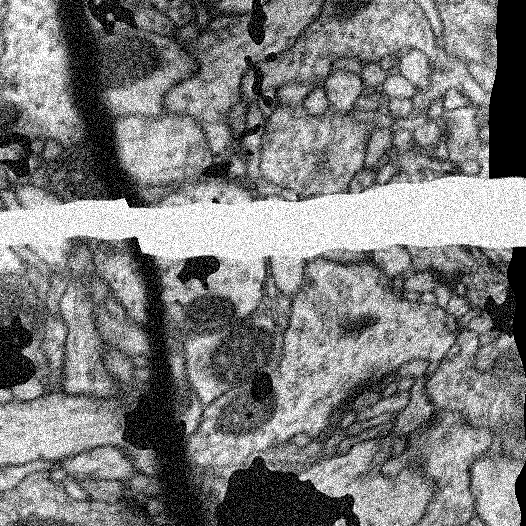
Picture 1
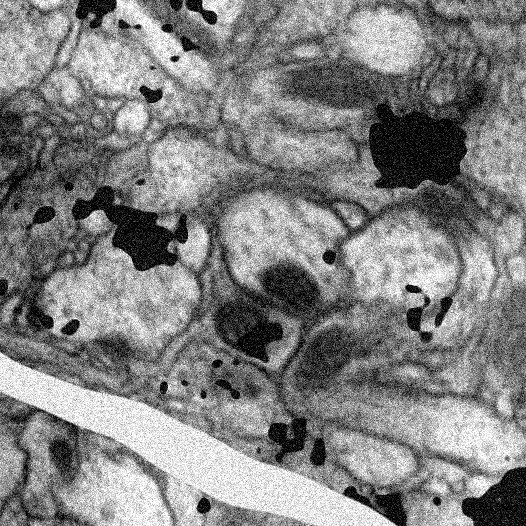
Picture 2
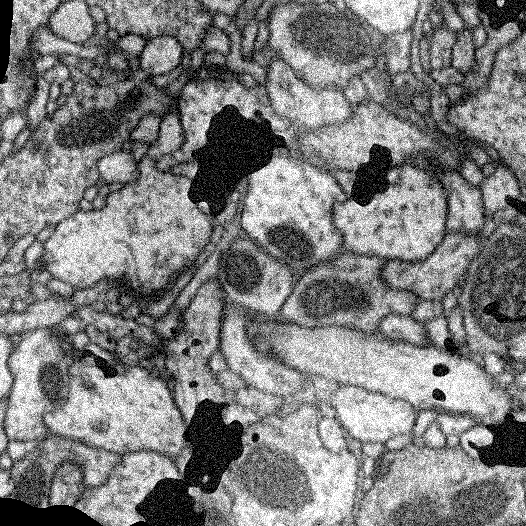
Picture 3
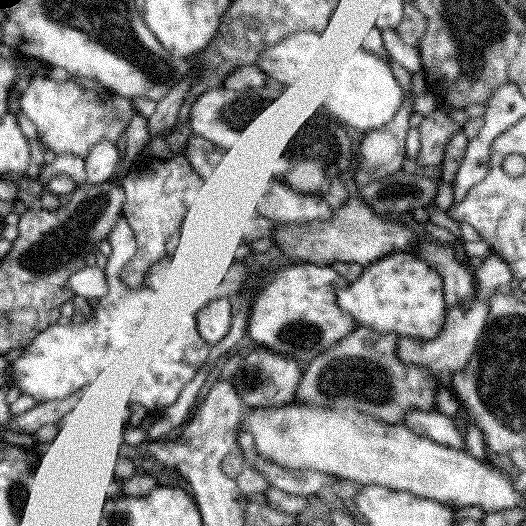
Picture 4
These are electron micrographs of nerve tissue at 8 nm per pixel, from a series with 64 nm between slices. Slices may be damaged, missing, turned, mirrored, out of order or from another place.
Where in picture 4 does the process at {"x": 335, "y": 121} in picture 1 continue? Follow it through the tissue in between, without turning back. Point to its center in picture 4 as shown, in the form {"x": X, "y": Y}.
{"x": 155, "y": 197}

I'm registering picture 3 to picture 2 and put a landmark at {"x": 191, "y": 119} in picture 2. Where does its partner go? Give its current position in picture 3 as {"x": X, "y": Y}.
{"x": 224, "y": 59}

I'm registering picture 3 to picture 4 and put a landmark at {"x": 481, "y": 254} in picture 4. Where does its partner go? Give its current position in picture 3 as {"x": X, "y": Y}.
{"x": 490, "y": 168}

